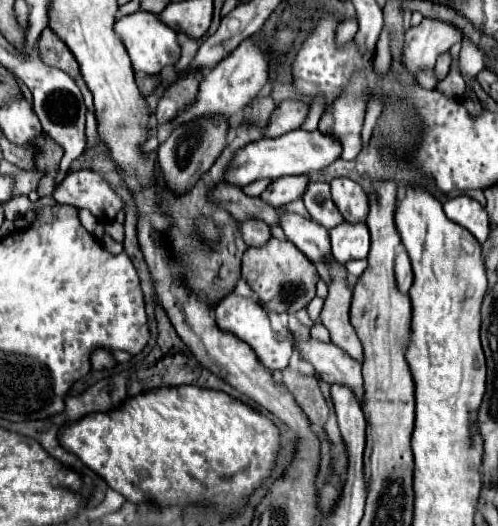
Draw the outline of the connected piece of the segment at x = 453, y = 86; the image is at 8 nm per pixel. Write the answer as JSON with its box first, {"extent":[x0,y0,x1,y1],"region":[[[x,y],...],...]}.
{"extent":[437,66,467,96],"region":[[[451,66],[451,72],[447,74],[445,80],[441,80],[441,82],[437,84],[437,90],[445,92],[447,96],[463,96],[465,90],[467,90],[467,84],[465,84],[463,76]]]}

